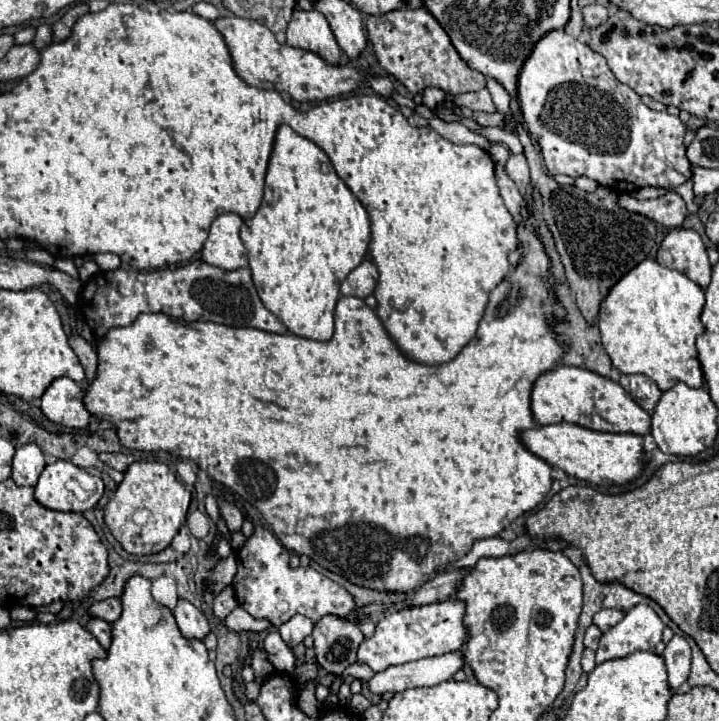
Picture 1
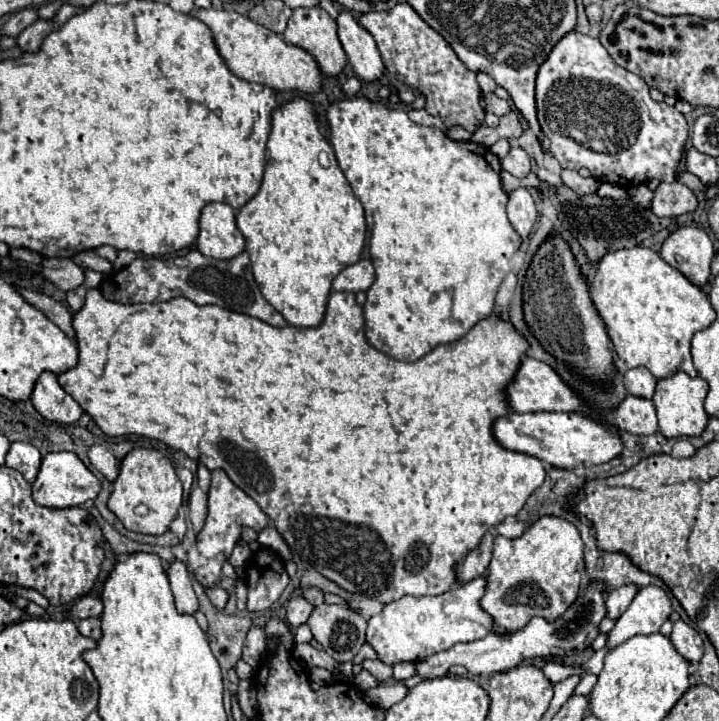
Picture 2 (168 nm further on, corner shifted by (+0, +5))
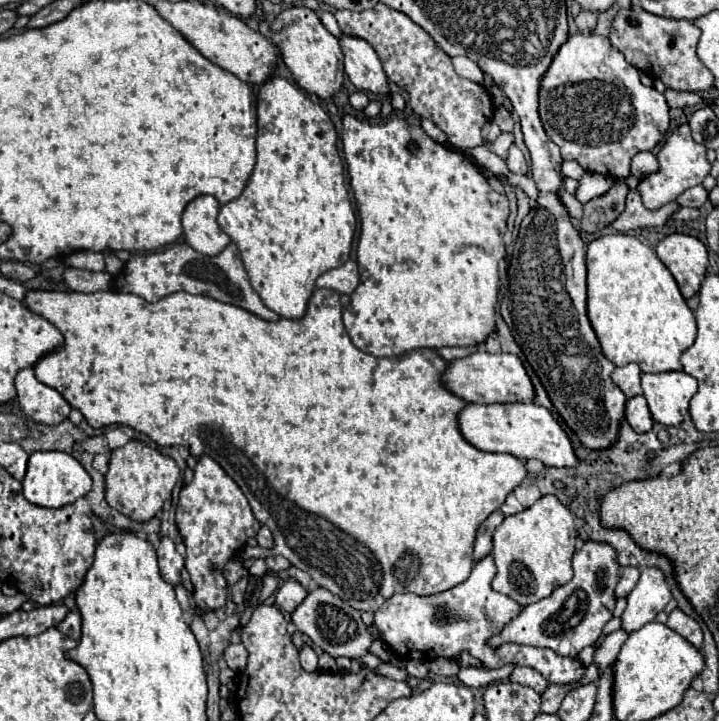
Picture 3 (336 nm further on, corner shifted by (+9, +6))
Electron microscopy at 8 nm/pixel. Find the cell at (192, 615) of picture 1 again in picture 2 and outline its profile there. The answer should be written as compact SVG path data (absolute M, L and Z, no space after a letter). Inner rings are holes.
M174 559L174 563L170 563L170 567L168 567L168 577L170 577L170 587L172 587L172 595L174 595L178 611L192 615L198 609L198 599L192 589L190 573L188 573L184 561Z

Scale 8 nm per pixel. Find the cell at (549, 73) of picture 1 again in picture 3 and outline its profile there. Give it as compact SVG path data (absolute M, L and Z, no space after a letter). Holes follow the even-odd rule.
M577 32L557 50L539 86L539 116L547 136L561 148L563 160L575 160L587 172L599 172L613 180L631 174L631 160L639 152L651 152L669 132L669 106L655 88L641 84L639 70L633 68L621 52L609 46L605 36Z

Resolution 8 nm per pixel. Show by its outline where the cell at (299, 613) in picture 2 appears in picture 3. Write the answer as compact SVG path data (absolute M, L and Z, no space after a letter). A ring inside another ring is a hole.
M287 580L287 582L283 582L283 584L279 586L275 598L277 598L277 606L279 606L283 612L293 614L295 608L305 600L305 596L307 596L307 592L303 590L303 586L301 586L299 582Z

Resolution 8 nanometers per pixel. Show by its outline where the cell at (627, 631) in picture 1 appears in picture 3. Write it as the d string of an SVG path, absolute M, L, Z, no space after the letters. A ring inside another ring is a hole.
M641 570L641 578L637 586L627 596L627 608L621 616L621 630L627 634L643 628L653 622L655 616L667 606L671 600L671 592L661 570Z

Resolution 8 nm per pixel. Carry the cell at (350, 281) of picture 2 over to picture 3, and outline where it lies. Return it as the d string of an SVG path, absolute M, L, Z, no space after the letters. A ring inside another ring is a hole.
M347 260L343 266L333 268L317 278L317 288L337 290L339 294L351 294L359 284L359 268L357 262Z

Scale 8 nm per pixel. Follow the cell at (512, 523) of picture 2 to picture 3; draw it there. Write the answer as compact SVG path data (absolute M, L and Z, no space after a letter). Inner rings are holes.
M509 494L509 498L505 500L505 504L501 506L501 512L503 512L503 516L507 518L507 516L515 516L515 514L519 514L523 510L523 506L515 500L515 496L513 494Z

